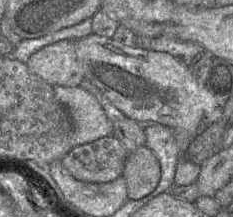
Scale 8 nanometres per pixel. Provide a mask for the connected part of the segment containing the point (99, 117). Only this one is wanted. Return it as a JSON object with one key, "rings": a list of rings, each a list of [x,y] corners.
{"rings":[[[53,86],[73,125],[73,147],[113,136],[113,125],[95,96],[81,86]]]}

